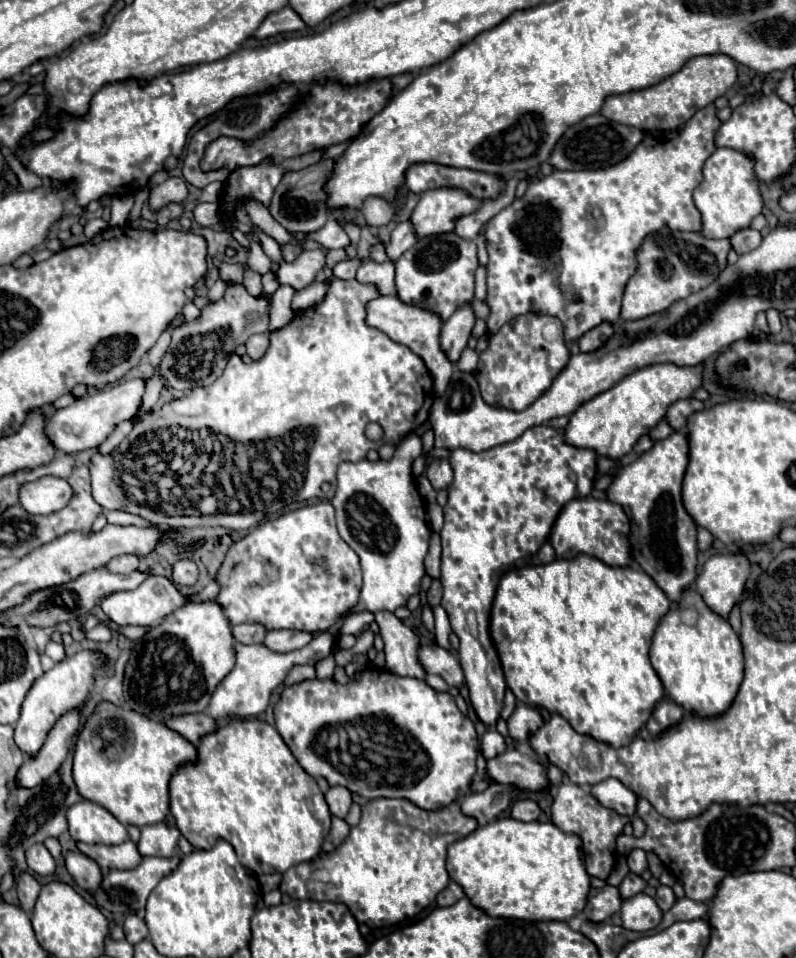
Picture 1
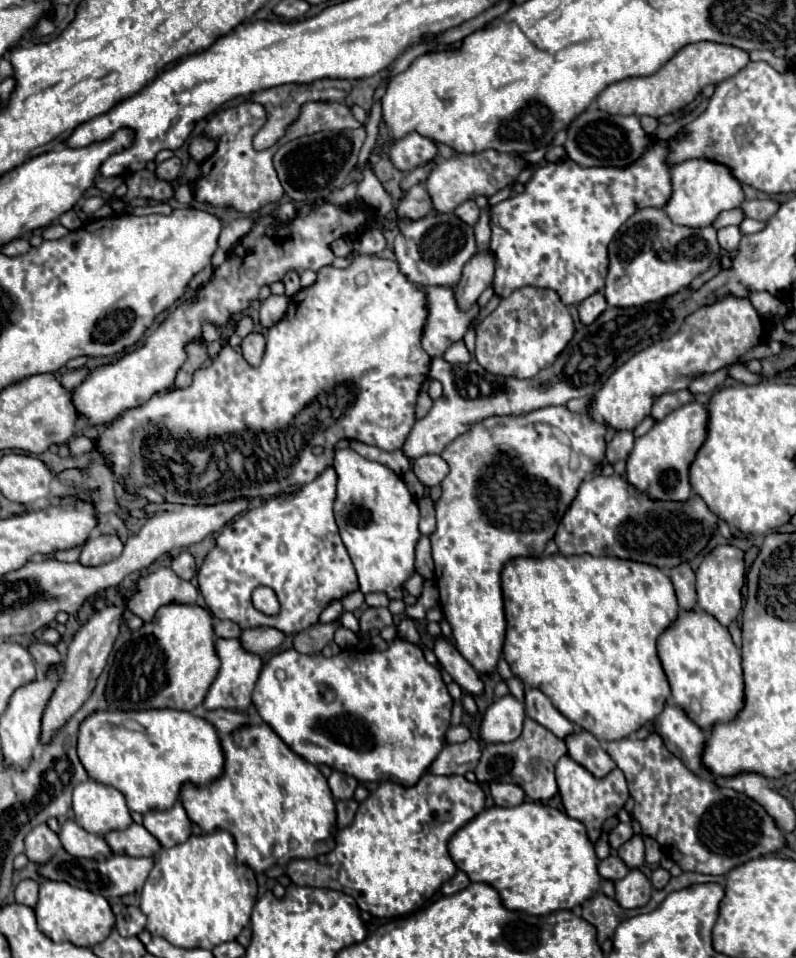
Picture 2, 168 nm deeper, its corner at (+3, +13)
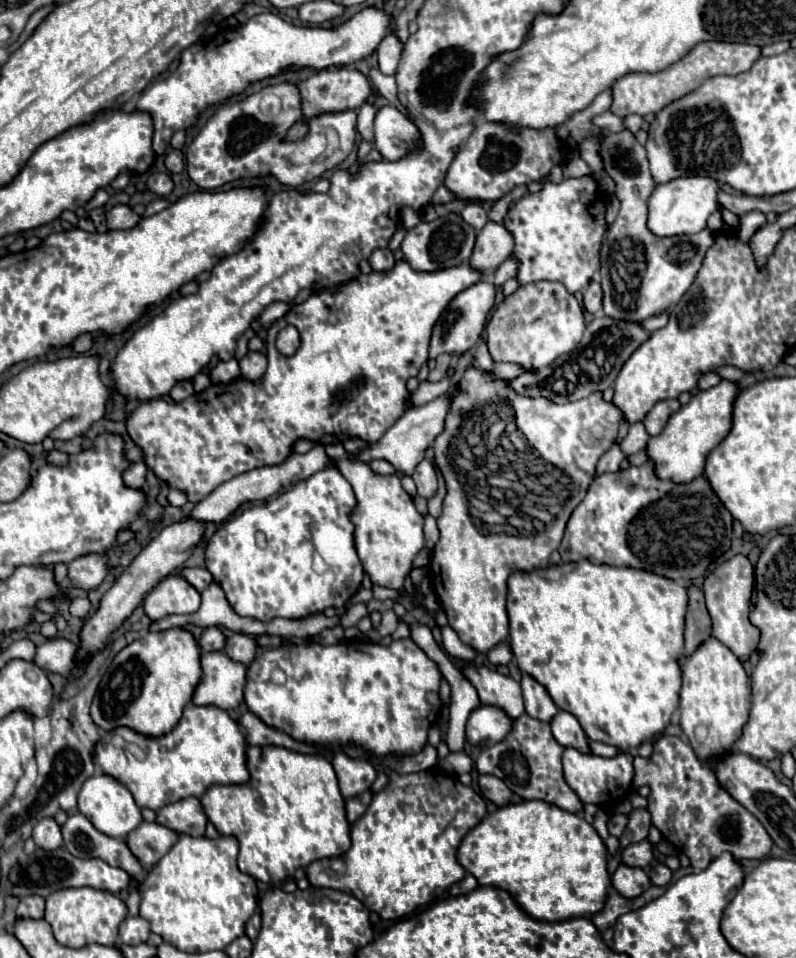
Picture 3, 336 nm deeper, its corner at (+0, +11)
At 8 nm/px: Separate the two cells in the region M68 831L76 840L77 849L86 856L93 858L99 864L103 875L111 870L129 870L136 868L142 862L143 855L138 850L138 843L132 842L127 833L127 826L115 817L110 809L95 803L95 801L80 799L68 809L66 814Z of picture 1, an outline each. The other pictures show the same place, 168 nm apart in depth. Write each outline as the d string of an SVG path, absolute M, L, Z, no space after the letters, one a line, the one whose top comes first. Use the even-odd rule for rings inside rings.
M80 799L66 814L68 831L77 843L118 845L129 839L127 826L110 809L95 801Z
M130 839L118 845L91 845L79 842L76 847L99 864L103 875L108 874L108 871L111 870L136 868L143 859L143 855L138 850L138 843Z

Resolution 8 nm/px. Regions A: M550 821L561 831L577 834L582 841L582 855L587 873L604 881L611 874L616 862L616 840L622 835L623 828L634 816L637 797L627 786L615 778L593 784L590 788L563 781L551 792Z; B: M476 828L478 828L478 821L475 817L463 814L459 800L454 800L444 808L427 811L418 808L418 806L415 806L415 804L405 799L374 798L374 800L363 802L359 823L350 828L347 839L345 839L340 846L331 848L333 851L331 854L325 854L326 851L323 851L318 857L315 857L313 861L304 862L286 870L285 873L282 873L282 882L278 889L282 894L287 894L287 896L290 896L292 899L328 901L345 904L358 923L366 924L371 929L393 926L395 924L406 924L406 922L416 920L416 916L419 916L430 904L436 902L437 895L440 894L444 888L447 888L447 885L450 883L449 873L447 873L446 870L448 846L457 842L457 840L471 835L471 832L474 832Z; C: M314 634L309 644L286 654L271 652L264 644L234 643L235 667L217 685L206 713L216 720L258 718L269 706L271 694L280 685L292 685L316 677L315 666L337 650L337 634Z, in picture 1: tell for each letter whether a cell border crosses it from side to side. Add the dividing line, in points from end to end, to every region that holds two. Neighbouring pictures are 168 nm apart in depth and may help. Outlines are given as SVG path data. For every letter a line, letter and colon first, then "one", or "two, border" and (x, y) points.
A: two, border (589, 788), (589, 792), (602, 805), (630, 817)
B: one
C: two, border (314, 667), (308, 663), (295, 665), (286, 674), (283, 684)

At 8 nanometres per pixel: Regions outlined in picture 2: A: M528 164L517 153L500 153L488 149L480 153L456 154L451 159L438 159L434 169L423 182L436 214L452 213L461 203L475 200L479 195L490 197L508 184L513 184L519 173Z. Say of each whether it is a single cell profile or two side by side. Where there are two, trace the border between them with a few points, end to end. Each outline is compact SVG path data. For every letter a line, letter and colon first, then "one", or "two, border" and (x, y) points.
A: one

